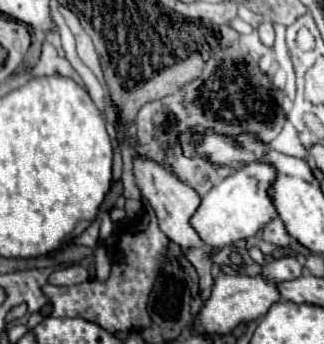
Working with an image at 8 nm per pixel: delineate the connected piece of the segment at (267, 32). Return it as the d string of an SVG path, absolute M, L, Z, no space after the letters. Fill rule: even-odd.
M265 21L265 23L261 23L259 25L259 37L261 37L261 41L263 41L263 45L267 45L267 47L273 47L273 41L275 41L275 31L273 31L273 25L269 23L269 21Z

